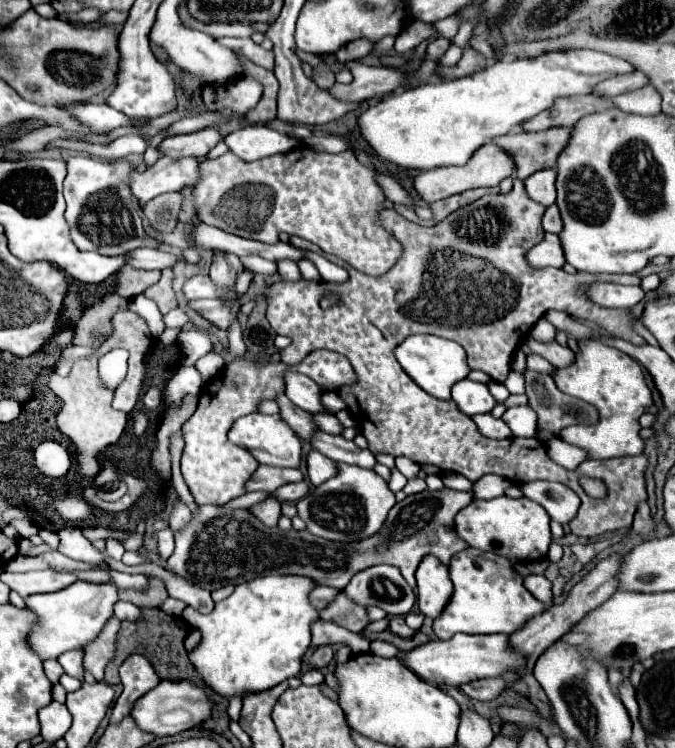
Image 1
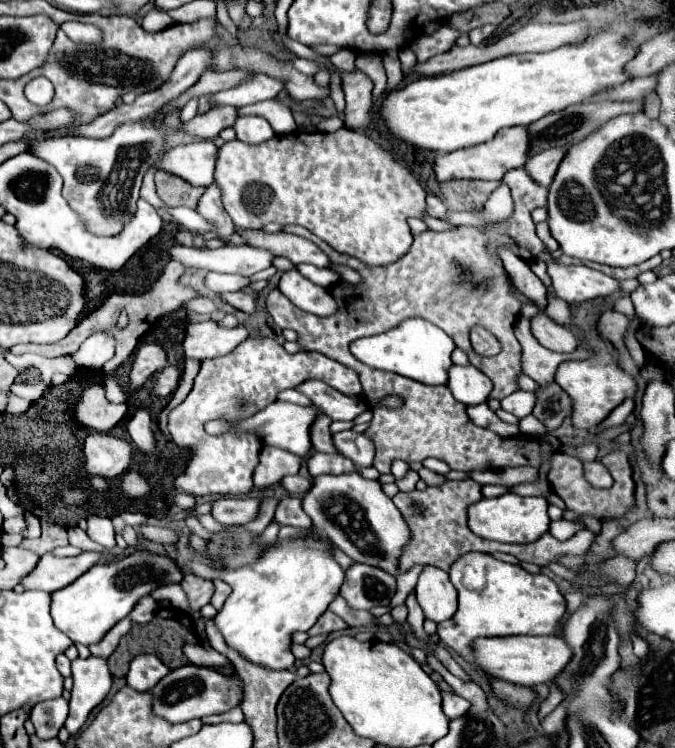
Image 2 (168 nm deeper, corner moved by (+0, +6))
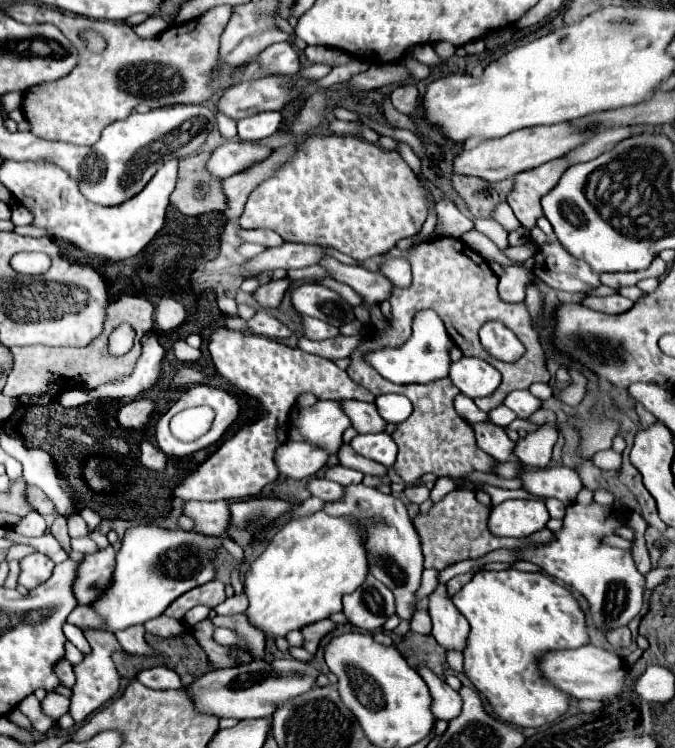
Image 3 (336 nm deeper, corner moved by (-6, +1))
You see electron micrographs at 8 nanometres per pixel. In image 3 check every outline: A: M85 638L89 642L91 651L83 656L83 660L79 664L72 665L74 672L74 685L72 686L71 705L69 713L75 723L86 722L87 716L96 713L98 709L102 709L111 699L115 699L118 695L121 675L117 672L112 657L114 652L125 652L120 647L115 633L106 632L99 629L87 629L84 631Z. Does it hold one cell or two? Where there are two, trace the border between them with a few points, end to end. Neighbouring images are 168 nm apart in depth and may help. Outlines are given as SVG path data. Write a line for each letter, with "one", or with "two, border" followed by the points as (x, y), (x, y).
A: one

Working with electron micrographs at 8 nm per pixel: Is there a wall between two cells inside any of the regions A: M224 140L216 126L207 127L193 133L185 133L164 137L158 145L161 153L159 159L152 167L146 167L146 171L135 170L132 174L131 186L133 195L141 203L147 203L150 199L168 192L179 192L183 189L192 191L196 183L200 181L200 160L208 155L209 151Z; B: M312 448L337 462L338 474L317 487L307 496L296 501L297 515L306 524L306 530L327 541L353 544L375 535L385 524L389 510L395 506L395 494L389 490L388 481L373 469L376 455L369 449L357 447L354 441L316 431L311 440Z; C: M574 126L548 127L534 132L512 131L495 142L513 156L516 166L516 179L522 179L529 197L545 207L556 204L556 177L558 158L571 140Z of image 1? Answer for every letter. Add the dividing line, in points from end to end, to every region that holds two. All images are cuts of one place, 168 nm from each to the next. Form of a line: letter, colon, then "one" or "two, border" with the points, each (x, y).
A: two, border (161, 154), (169, 154), (176, 157), (192, 155), (199, 160)
B: two, border (337, 462), (342, 461), (372, 470)
C: two, border (555, 167), (550, 166), (537, 170), (523, 180)

